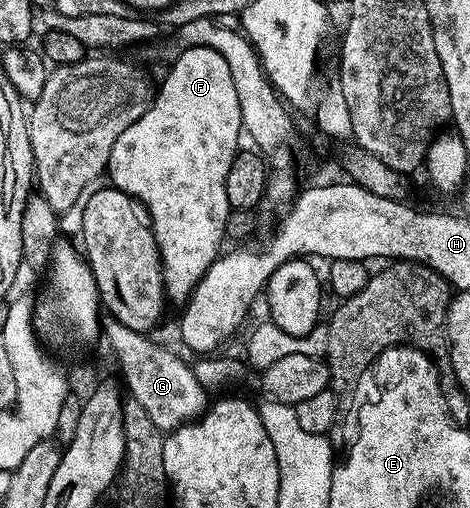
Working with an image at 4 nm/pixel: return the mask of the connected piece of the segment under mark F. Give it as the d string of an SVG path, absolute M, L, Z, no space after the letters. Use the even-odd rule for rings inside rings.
M194 47L178 53L172 67L168 70L168 75L164 78L164 83L159 83L158 89L155 91L152 105L148 111L138 120L134 120L134 124L130 124L130 128L126 128L126 132L122 132L122 136L118 136L118 140L114 140L114 148L110 152L110 160L108 161L107 177L112 177L111 185L117 190L132 195L141 206L148 211L148 217L152 224L152 231L156 237L156 243L160 249L160 259L164 265L164 293L169 303L177 302L183 304L187 302L192 294L192 289L198 284L198 280L202 280L202 276L210 268L210 264L221 253L220 241L225 241L226 220L228 219L229 205L228 197L224 189L226 188L226 172L230 172L230 164L234 160L236 151L241 149L242 142L242 125L240 118L240 108L238 100L238 88L231 76L230 66L212 47Z

